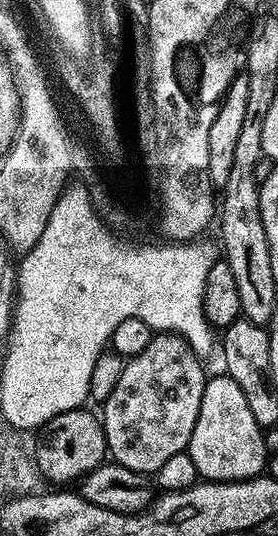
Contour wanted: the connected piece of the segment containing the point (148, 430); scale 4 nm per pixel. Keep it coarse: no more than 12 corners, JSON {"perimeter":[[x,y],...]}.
{"perimeter":[[156,334],[101,403],[114,462],[154,476],[187,450],[208,376]]}

